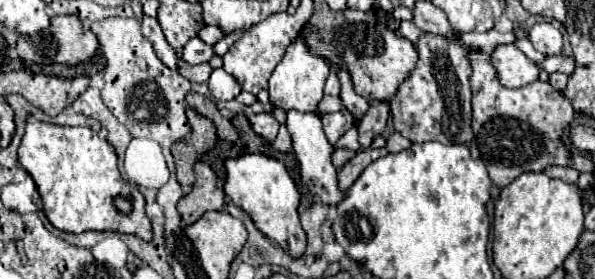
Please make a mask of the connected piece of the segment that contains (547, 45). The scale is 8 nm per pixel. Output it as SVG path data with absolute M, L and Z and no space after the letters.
M550 22L534 24L530 30L530 42L538 52L546 56L562 52L562 32Z

